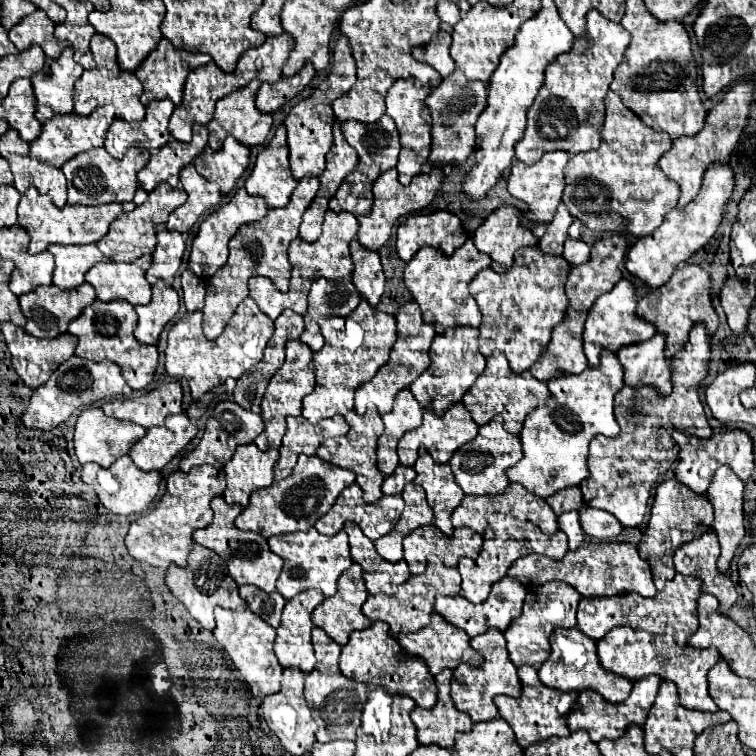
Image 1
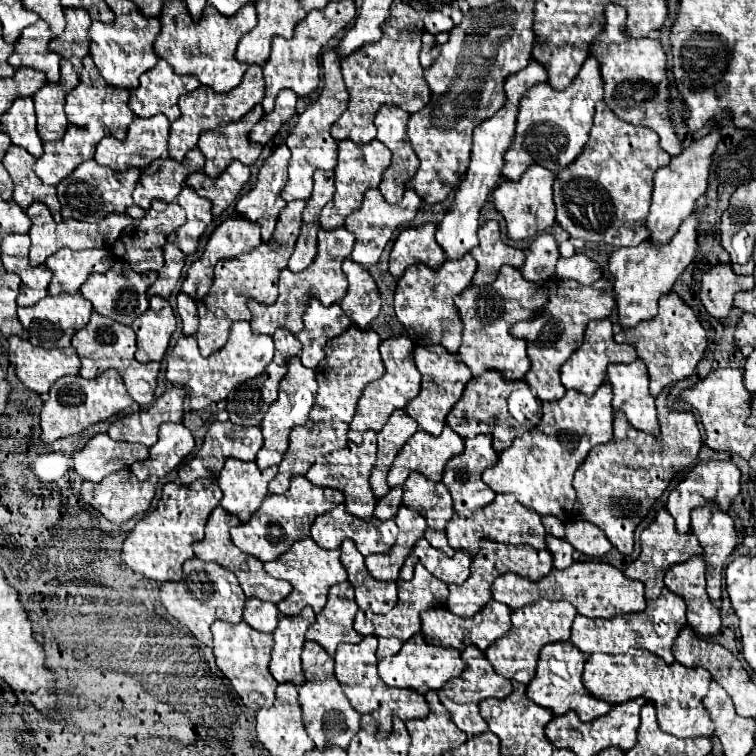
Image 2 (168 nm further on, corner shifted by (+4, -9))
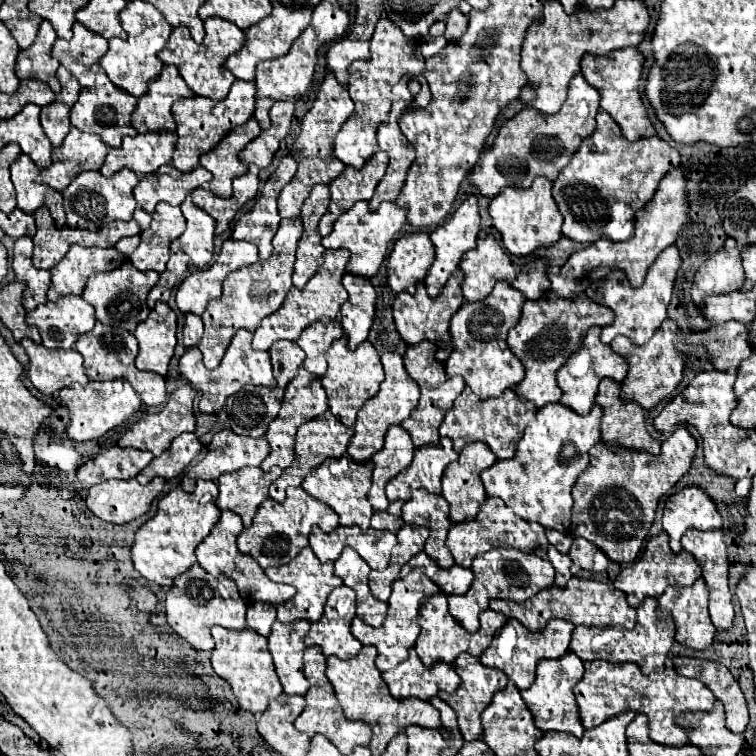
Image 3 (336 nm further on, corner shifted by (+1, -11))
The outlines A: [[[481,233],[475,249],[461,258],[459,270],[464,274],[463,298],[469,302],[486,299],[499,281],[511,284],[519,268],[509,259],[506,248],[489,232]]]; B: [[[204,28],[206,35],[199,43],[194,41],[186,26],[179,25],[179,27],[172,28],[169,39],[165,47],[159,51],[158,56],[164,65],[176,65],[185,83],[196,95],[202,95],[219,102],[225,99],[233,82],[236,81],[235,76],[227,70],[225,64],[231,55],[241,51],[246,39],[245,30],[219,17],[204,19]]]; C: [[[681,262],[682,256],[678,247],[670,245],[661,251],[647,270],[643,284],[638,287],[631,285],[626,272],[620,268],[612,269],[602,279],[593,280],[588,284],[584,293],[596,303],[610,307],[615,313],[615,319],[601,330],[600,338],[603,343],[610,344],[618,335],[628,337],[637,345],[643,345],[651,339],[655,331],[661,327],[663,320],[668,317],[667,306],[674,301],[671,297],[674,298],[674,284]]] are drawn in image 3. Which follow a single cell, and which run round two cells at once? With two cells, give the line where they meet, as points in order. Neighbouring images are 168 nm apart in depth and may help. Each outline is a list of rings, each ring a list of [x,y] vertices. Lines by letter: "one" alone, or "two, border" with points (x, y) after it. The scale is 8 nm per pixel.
A: one
B: one
C: one

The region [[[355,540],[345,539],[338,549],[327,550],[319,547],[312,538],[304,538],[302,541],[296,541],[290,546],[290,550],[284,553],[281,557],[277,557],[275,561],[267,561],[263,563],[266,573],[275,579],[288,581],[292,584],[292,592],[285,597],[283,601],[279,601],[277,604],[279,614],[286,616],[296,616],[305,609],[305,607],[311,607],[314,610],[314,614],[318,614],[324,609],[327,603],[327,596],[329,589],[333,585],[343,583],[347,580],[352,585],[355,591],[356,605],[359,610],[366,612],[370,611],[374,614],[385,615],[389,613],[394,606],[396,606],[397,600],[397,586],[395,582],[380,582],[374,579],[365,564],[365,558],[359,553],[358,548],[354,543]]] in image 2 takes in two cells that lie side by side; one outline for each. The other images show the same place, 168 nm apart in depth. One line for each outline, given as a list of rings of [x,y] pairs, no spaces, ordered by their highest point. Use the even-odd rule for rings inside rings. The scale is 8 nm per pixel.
[[[309,537],[302,539],[302,541],[296,541],[290,546],[289,551],[281,557],[277,557],[275,561],[263,563],[268,575],[292,584],[292,592],[277,604],[279,614],[296,616],[305,607],[311,607],[314,610],[314,614],[320,613],[327,603],[329,589],[333,585],[347,580],[344,566],[340,562],[340,555],[341,551],[339,548],[333,550],[322,549]]]
[[[345,539],[339,549],[340,562],[347,574],[347,581],[355,591],[356,605],[363,612],[369,610],[374,614],[385,615],[396,606],[396,583],[374,579],[368,572],[365,558],[359,553],[354,541]]]

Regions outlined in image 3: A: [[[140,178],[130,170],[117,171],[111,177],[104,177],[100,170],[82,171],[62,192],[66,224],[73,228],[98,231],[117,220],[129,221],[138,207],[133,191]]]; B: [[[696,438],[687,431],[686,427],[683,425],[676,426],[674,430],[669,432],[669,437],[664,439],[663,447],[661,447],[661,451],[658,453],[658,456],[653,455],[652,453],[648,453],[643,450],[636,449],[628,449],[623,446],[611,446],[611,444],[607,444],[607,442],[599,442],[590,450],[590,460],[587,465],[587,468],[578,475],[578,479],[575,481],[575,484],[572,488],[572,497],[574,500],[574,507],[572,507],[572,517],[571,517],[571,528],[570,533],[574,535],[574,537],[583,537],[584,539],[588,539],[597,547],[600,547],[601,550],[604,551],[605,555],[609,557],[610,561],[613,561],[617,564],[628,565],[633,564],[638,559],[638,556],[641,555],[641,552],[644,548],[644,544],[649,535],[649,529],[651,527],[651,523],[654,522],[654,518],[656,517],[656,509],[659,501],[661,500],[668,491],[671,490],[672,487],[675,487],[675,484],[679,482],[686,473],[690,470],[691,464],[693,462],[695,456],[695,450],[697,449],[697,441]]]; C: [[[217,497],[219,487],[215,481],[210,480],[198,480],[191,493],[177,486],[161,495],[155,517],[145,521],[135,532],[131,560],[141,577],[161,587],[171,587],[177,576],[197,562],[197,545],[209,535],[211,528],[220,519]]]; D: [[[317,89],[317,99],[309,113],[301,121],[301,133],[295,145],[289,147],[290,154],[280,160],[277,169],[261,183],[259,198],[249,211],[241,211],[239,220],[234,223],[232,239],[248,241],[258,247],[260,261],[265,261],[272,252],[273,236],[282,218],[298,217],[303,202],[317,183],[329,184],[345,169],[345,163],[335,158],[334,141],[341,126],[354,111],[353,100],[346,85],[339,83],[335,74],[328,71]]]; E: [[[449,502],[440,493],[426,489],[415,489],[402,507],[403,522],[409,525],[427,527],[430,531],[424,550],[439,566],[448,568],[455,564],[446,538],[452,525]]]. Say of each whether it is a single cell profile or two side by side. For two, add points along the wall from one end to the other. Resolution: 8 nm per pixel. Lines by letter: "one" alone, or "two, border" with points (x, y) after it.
A: one
B: one
C: one
D: two, border (290, 154), (296, 163), (296, 170), (277, 198), (277, 210), (281, 218)
E: one

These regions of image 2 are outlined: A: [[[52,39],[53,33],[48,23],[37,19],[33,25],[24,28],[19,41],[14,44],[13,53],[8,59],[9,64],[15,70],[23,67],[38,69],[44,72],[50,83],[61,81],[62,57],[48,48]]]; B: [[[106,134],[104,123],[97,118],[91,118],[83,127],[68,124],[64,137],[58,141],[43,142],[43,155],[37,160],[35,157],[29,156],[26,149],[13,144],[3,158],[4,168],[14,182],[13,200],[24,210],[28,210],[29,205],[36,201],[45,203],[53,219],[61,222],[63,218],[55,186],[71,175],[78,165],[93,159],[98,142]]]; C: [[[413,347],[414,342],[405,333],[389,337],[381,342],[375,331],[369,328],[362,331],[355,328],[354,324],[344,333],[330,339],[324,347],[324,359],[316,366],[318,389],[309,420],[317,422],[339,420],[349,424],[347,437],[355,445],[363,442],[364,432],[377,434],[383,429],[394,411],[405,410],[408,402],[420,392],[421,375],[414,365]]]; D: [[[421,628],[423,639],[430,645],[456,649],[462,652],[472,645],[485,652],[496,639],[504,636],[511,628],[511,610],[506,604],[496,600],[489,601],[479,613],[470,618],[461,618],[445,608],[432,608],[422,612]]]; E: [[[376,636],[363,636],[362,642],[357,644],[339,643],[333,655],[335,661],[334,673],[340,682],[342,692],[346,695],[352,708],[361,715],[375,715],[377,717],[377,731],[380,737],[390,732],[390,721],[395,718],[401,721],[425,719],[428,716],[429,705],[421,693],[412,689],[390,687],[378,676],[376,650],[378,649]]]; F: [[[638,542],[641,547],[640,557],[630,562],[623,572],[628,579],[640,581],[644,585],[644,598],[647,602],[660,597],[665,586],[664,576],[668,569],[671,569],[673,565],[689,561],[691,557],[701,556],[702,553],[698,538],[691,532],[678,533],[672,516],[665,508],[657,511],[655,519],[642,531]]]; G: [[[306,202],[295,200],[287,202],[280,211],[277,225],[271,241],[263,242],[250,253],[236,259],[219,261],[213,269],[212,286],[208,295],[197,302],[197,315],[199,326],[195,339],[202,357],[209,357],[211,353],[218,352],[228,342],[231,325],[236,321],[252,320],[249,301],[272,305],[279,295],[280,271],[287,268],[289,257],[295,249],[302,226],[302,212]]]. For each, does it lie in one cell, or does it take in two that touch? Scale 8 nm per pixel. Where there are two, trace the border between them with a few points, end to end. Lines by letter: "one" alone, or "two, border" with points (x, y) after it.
A: one
B: two, border (37, 160), (33, 165), (33, 171), (45, 185), (54, 186)
C: two, border (381, 342), (378, 351), (384, 374), (372, 380), (363, 389), (350, 423)
D: one
E: one
F: one
G: one

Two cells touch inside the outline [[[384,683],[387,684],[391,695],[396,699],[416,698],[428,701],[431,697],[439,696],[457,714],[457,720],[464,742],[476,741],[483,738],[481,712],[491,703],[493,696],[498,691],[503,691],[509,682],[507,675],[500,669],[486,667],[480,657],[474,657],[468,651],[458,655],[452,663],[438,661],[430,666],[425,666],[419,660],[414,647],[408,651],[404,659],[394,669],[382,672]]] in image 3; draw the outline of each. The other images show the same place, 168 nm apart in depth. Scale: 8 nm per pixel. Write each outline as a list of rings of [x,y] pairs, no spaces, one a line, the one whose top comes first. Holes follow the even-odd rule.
[[[414,647],[394,669],[382,672],[384,683],[396,699],[416,698],[428,701],[440,692],[454,693],[460,687],[461,678],[454,664],[438,661],[425,666],[419,660]]]
[[[468,651],[458,655],[454,661],[455,671],[461,678],[460,687],[454,693],[440,692],[438,696],[447,703],[457,714],[457,720],[464,742],[476,741],[483,738],[481,712],[491,703],[498,691],[503,691],[509,682],[507,675],[500,669],[486,667],[480,657],[474,657]]]

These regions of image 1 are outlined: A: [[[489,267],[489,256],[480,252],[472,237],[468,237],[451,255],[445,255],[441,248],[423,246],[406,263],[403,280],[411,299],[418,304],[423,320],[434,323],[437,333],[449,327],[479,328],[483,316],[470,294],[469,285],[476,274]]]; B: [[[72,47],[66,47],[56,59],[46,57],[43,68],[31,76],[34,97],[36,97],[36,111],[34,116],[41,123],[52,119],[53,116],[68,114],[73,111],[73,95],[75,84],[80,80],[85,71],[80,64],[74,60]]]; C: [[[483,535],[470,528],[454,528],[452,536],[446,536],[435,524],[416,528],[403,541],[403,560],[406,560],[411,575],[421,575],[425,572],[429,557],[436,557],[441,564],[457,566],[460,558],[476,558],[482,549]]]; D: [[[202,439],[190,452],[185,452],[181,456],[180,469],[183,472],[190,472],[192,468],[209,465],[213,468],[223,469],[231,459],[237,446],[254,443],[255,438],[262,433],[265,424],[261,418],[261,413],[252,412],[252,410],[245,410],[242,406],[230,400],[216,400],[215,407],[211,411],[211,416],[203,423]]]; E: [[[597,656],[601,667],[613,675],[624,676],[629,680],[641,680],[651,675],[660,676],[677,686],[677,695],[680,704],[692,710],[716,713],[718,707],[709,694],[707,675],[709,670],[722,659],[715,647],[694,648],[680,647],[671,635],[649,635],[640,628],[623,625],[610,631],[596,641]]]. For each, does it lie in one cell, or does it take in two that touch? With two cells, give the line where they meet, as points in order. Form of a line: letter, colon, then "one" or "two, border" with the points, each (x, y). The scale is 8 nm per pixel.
A: one
B: one
C: one
D: one
E: one

